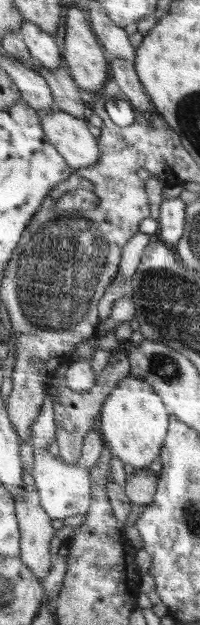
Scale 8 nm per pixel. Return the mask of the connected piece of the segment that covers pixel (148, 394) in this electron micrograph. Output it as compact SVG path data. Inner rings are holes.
M128 374L112 390L98 415L104 442L124 464L130 464L136 470L148 468L160 456L166 428L170 424L170 416L162 401L154 386L134 374Z

